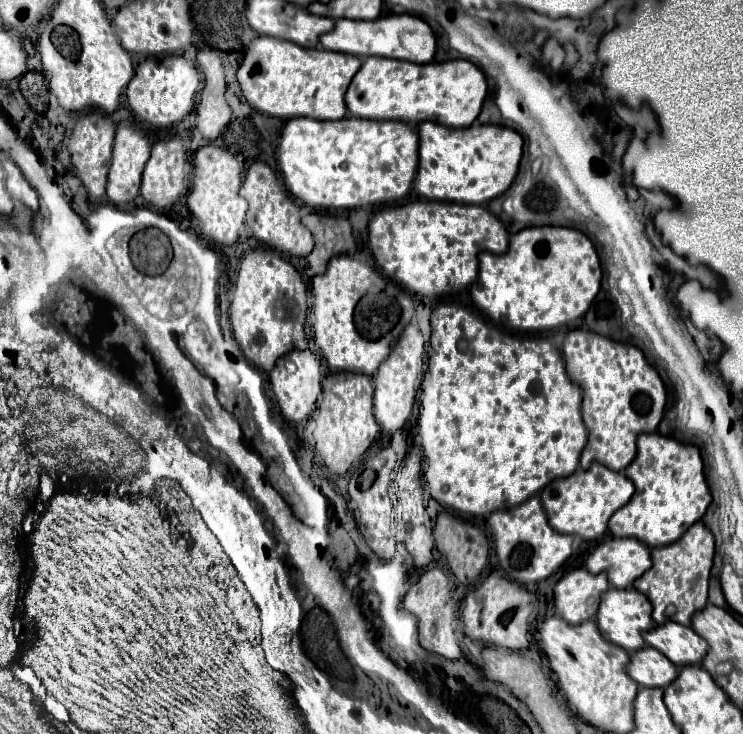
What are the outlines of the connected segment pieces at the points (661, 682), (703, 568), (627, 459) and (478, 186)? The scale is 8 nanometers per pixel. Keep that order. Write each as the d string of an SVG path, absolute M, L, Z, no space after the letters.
M641 648L629 656L627 674L641 686L641 688L667 688L671 680L675 680L677 668L653 648Z
M695 522L675 544L651 550L653 566L639 580L635 580L633 586L651 600L655 624L675 620L683 626L691 626L691 616L707 604L707 584L713 566L713 554L715 540L703 522Z
M571 330L563 342L563 358L567 364L567 374L571 382L583 390L583 422L589 430L589 442L581 454L581 468L589 470L593 462L599 462L611 470L625 470L637 452L637 436L655 432L665 410L667 392L661 376L645 362L645 356L639 348L631 344L613 342L605 336L599 336L591 330Z
M437 122L419 124L419 168L413 182L415 192L429 200L487 204L501 196L517 176L523 154L523 138L505 126L473 124L469 128L447 128Z

